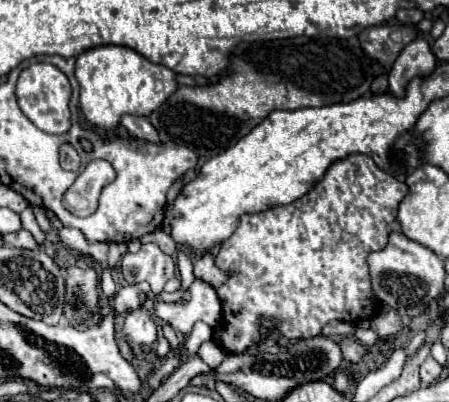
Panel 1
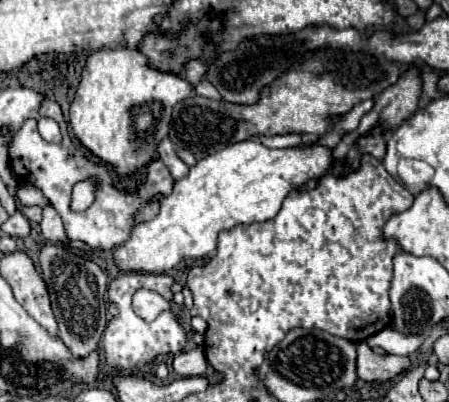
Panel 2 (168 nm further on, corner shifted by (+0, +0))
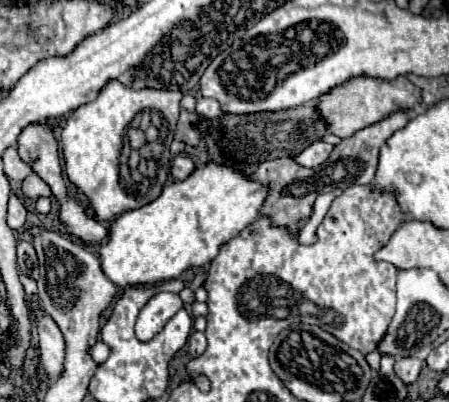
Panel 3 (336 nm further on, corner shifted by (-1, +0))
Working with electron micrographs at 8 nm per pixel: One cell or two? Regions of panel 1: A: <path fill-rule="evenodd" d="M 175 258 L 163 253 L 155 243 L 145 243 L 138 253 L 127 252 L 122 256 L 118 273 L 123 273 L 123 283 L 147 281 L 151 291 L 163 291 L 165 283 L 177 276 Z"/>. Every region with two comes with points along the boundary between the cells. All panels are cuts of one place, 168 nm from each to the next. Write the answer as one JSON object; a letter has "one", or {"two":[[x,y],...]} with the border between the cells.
{"A":"one"}

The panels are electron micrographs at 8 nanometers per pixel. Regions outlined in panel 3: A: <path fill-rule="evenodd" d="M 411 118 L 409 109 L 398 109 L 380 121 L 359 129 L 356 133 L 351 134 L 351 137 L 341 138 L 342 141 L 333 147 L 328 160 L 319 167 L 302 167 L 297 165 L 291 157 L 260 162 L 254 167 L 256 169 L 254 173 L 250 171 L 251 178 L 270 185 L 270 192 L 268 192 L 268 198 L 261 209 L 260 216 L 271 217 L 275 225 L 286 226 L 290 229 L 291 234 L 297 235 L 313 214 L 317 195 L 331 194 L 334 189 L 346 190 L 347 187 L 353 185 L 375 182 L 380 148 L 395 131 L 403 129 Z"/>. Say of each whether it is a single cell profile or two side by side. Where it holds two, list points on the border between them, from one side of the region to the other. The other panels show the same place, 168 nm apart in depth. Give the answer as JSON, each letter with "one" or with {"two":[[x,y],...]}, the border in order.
{"A":"one"}

